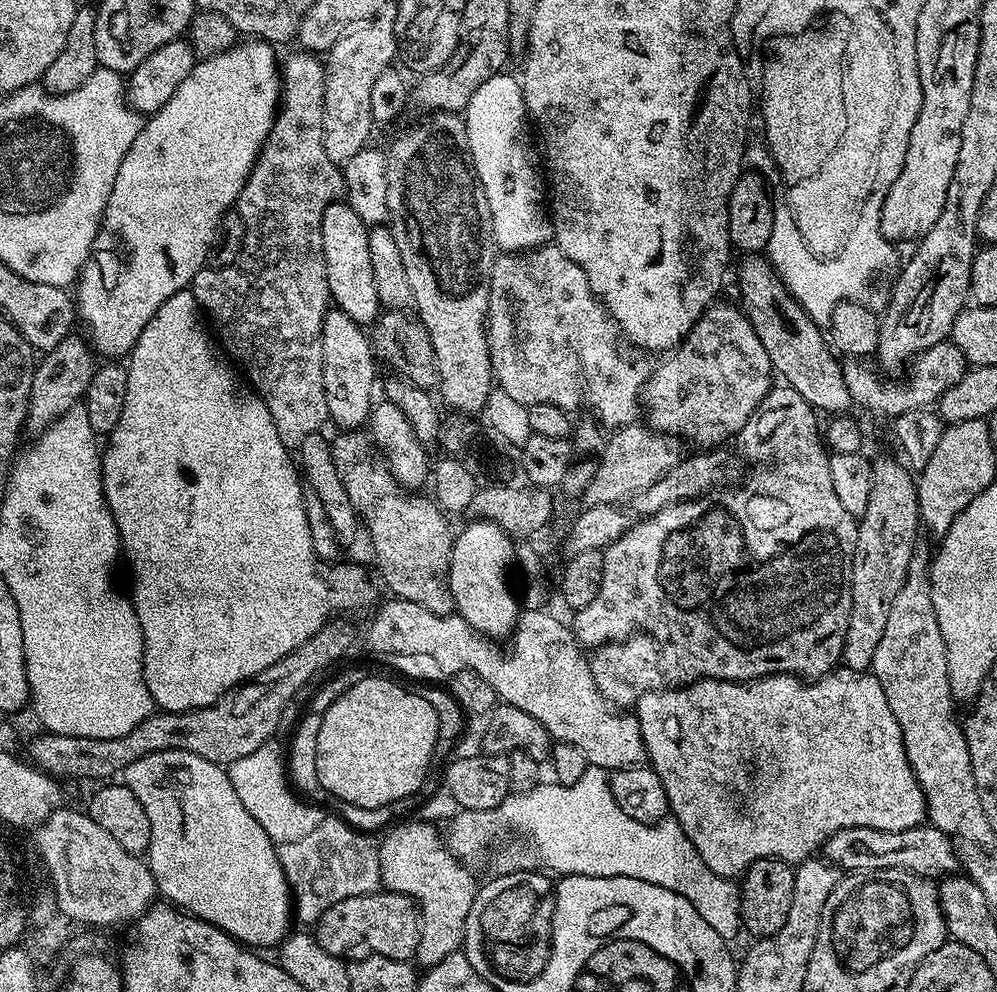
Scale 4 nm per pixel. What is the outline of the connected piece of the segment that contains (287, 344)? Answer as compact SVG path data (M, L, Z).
M296 50L288 61L283 61L282 99L276 120L234 205L244 223L244 245L238 258L221 268L201 268L190 285L203 315L220 327L218 340L223 351L242 372L244 367L247 383L264 399L270 418L274 418L278 438L290 450L299 449L302 438L310 431L308 396L318 392L318 366L322 362L320 335L324 314L330 307L322 250L322 214L326 214L326 206L337 203L345 195L341 165L333 162L326 154L326 146L322 146L326 68L316 60L319 59L313 53Z

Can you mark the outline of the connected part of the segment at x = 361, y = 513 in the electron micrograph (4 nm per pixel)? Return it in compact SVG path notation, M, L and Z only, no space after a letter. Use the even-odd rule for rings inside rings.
M344 430L340 436L332 436L332 458L338 470L338 478L342 478L342 486L346 486L346 494L350 494L350 502L356 507L356 515L368 527L368 536L372 539L372 552L376 555L376 564L380 567L380 576L389 588L391 595L398 600L414 602L422 606L422 610L430 610L430 614L450 616L456 612L454 594L450 594L448 571L452 557L453 529L448 529L449 517L435 500L428 494L413 494L395 478L387 464L374 451L369 433L364 430Z

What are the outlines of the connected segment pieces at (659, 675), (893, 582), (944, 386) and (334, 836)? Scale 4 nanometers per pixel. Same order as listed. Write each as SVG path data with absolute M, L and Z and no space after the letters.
M633 634L624 640L602 645L591 653L590 663L602 698L606 698L617 710L631 709L646 694L661 691L666 684L660 663L660 648L647 634Z
M895 459L876 460L872 466L872 490L870 502L858 520L858 538L852 559L852 605L850 626L846 630L843 667L860 674L871 669L874 650L886 630L886 617L906 574L910 570L910 558L918 547L916 535L922 532L920 507L913 473Z
M947 339L930 346L911 361L910 367L907 369L908 377L905 380L896 380L900 378L882 380L878 376L879 371L874 366L873 368L864 360L850 360L843 365L844 381L850 390L853 403L857 407L860 405L880 416L895 418L915 408L935 405L939 401L940 395L946 390L950 390L950 386L954 386L954 382L958 382L958 378L964 376L966 361L962 350L958 350L958 346L954 346L951 339Z
M335 815L321 817L313 830L296 842L277 845L279 864L286 874L288 885L292 888L294 914L306 926L315 922L337 902L343 898L358 897L357 892L344 892L340 896L340 821Z

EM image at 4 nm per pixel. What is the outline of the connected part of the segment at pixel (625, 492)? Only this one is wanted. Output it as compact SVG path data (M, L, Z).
M640 422L615 429L604 441L603 449L598 456L597 472L593 480L585 486L582 495L582 500L585 500L583 503L588 506L619 505L636 492L646 490L682 459L679 446L681 447L679 443L673 442L663 432L653 432L651 428Z

